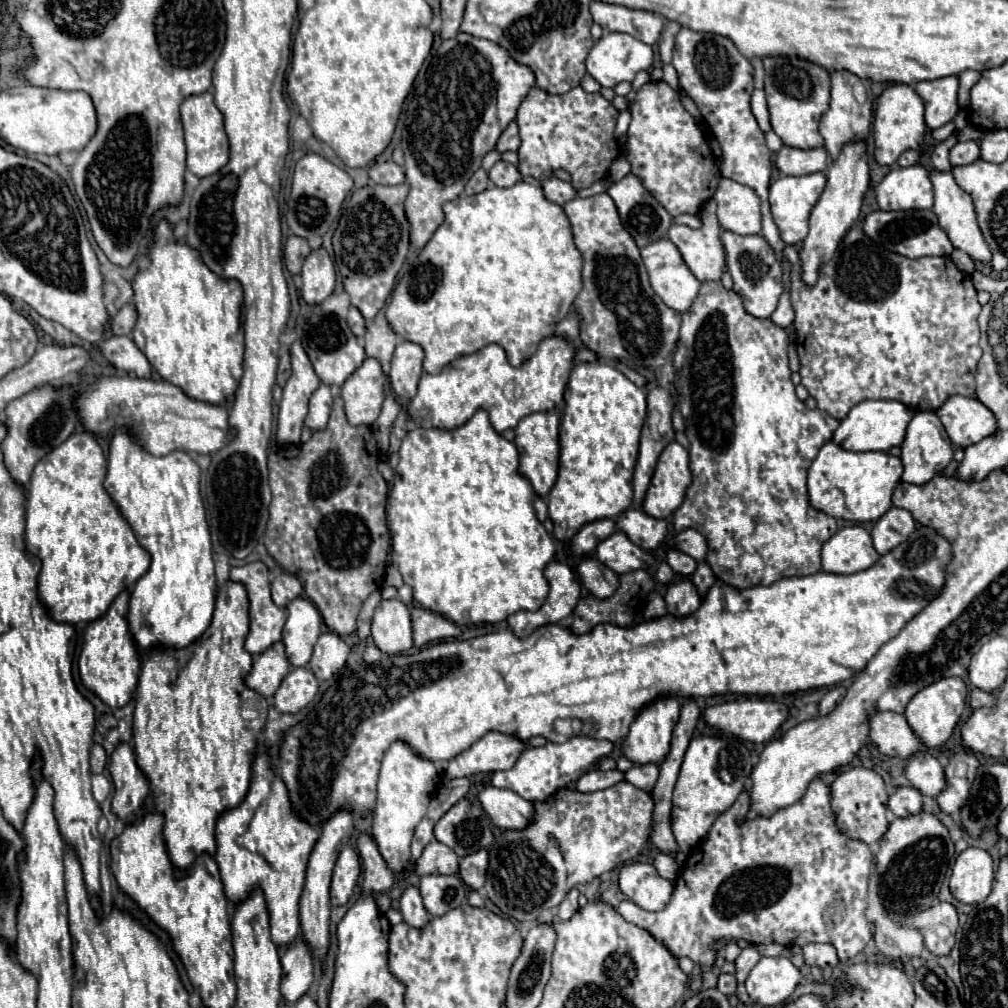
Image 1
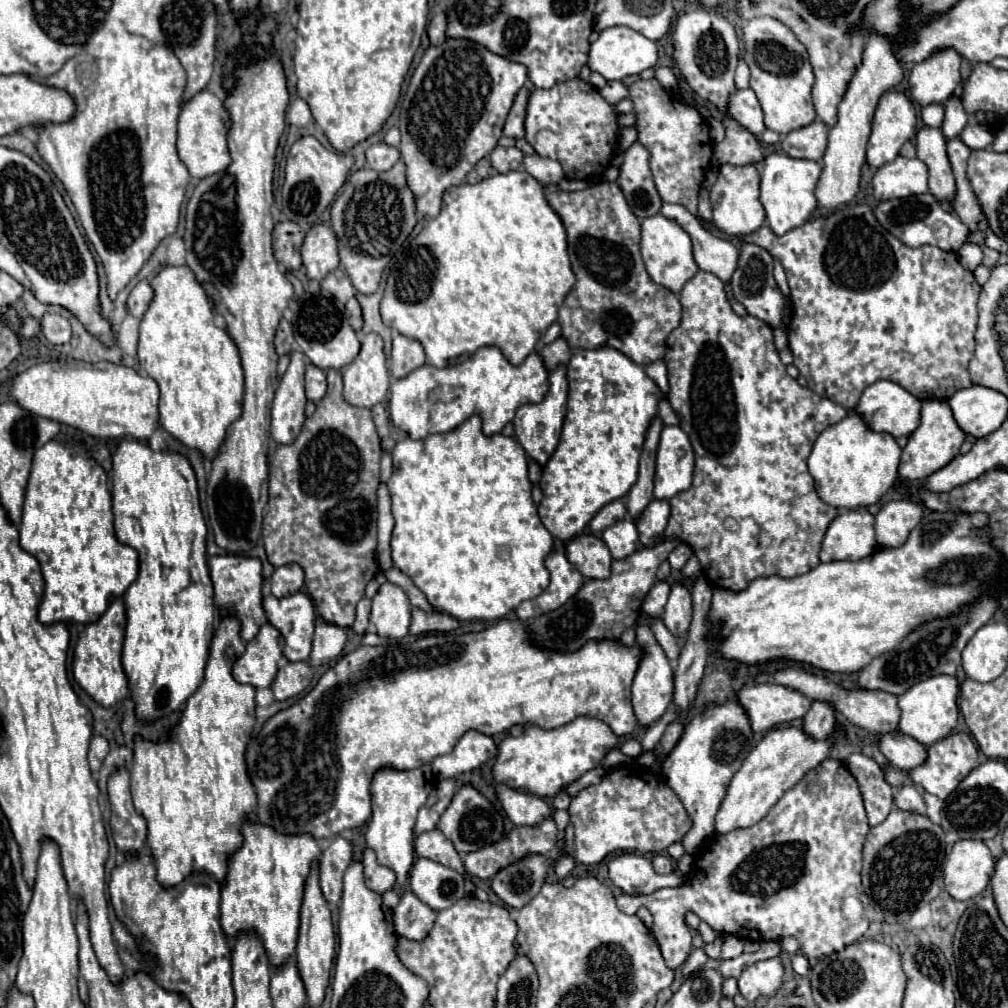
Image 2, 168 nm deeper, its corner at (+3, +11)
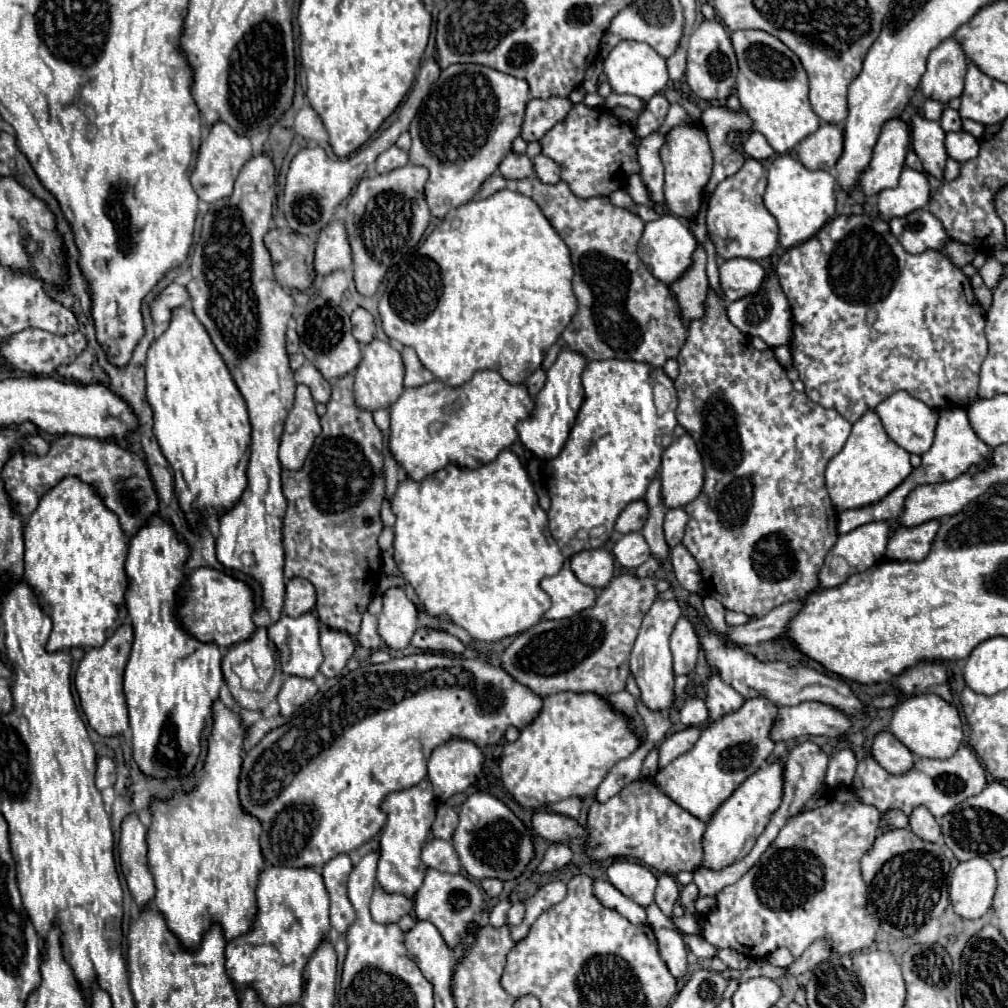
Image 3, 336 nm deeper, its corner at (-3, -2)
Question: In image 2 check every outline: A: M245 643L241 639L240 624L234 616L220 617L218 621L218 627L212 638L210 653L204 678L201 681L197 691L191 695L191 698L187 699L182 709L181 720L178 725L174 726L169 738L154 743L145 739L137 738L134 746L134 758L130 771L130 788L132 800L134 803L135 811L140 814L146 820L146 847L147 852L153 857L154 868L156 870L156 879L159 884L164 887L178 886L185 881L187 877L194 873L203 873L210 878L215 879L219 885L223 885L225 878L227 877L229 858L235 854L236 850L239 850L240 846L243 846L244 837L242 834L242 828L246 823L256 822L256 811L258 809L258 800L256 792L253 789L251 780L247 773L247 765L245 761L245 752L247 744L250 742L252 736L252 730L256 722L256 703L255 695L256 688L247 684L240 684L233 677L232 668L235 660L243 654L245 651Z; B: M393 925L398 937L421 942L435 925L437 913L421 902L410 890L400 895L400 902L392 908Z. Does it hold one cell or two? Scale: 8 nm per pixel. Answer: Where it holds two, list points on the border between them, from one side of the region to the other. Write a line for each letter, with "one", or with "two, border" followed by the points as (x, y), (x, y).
A: one
B: one

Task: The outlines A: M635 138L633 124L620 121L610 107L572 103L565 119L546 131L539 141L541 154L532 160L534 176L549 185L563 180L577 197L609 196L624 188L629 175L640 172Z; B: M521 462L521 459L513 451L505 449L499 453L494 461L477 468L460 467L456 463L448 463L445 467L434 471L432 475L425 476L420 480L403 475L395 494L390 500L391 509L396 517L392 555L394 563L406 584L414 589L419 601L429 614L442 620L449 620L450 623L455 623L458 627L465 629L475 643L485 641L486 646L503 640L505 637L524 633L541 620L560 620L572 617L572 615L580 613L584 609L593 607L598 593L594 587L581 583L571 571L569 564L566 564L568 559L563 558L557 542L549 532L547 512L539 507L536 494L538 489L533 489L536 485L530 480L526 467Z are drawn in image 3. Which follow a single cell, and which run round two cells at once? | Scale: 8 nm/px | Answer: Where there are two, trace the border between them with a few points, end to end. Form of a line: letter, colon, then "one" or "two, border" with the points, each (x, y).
A: two, border (541, 154), (545, 154), (556, 164), (559, 168), (559, 176), (562, 179)
B: two, border (566, 564), (539, 583), (550, 599), (550, 606), (542, 615), (542, 619)

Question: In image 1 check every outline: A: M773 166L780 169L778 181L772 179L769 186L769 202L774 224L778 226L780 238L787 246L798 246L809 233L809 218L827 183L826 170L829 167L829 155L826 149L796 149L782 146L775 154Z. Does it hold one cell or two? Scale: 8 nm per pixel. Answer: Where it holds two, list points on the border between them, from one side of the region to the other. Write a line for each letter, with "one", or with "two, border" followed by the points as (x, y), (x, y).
A: two, border (825, 172), (816, 171), (795, 176), (780, 175)

